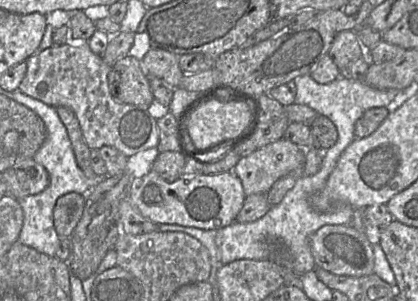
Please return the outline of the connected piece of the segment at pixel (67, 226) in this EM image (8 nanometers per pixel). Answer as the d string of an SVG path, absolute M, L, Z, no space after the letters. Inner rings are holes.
M68 193L59 197L53 210L54 228L59 238L70 238L83 214L85 195Z

